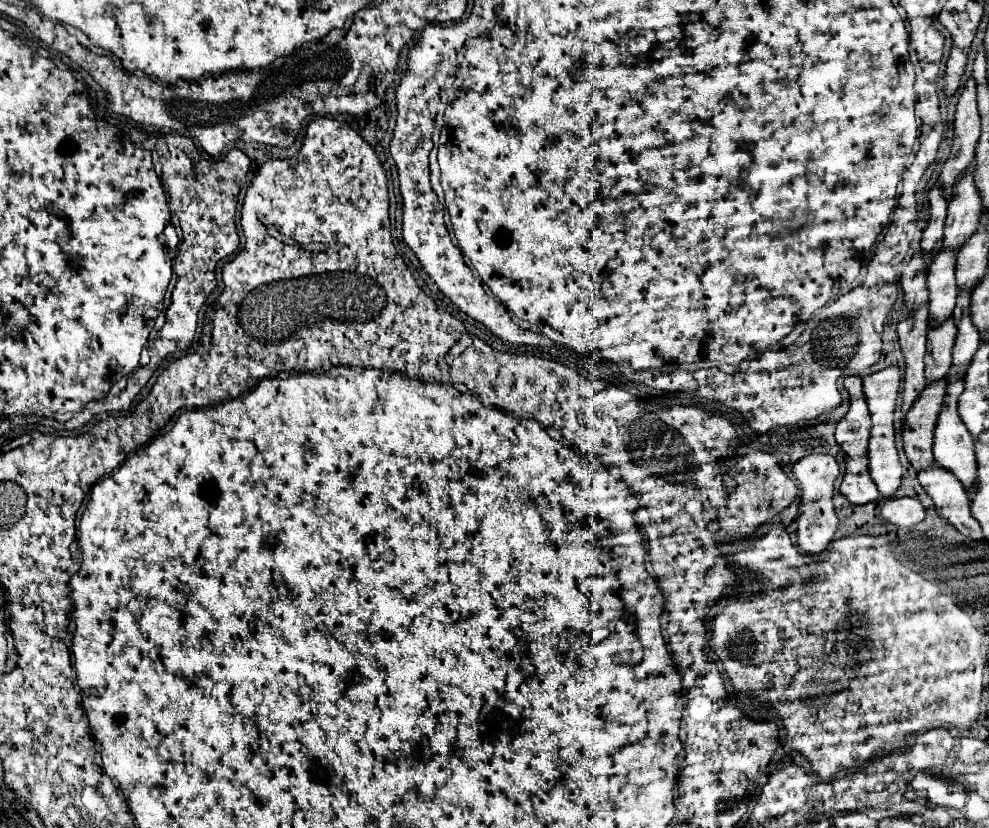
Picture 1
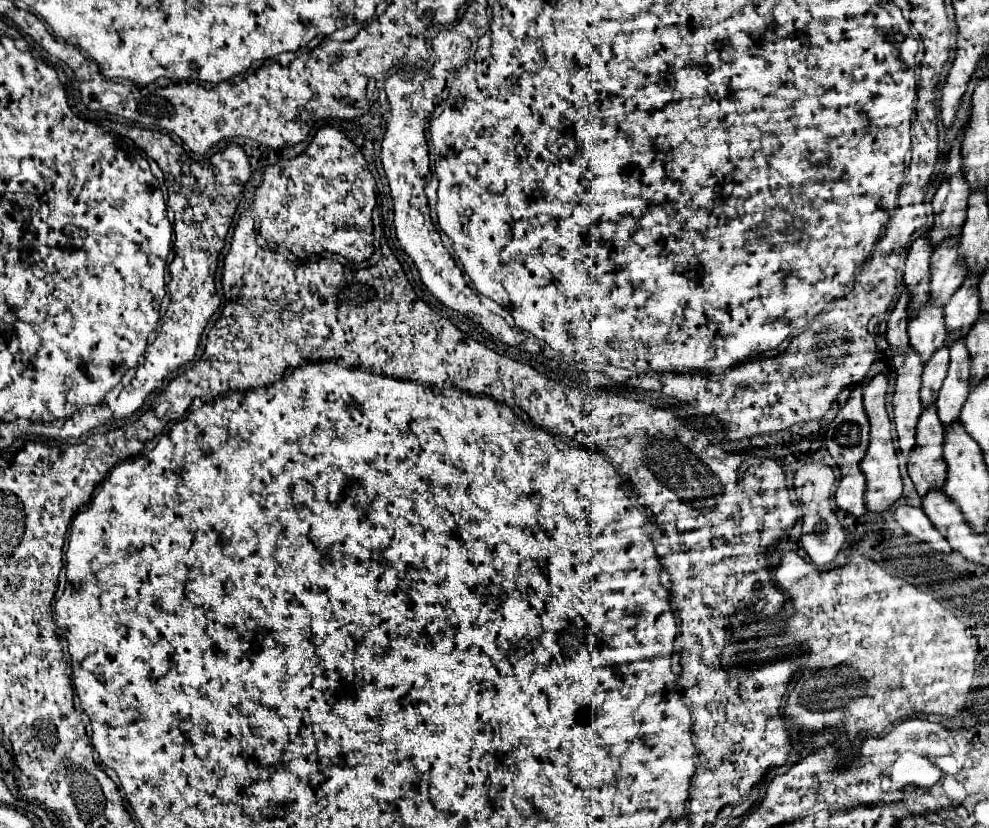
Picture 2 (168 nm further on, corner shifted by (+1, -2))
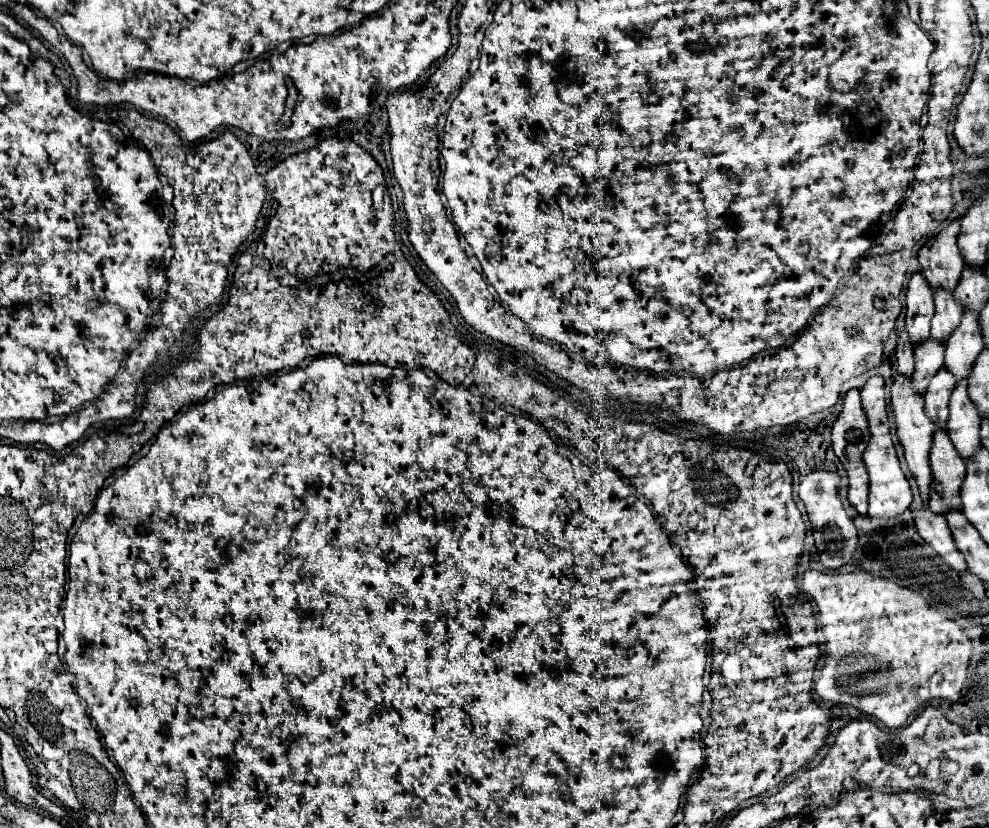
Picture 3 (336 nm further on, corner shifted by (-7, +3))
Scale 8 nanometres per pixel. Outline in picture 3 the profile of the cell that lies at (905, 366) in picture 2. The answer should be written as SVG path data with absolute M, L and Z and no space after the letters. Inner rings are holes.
M895 376L893 378L893 386L891 386L891 406L893 406L893 414L895 414L895 422L897 422L897 436L899 442L905 450L905 460L909 464L911 474L915 476L921 496L927 502L929 500L929 484L931 484L931 470L929 470L929 450L931 450L931 436L935 432L935 422L923 412L923 396L915 394L915 390L911 390L911 378L907 376Z

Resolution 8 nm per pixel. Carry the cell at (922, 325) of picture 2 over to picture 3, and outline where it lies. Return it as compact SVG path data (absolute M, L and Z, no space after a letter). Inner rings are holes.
M935 338L923 340L923 344L915 346L915 372L913 372L913 388L919 394L925 394L931 376L943 366L943 342Z

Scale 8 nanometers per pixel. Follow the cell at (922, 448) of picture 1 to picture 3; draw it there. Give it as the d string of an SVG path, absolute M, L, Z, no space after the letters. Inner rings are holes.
M945 428L935 430L933 446L929 452L929 464L933 474L929 510L935 514L961 510L959 488L965 476L965 460L951 444Z

